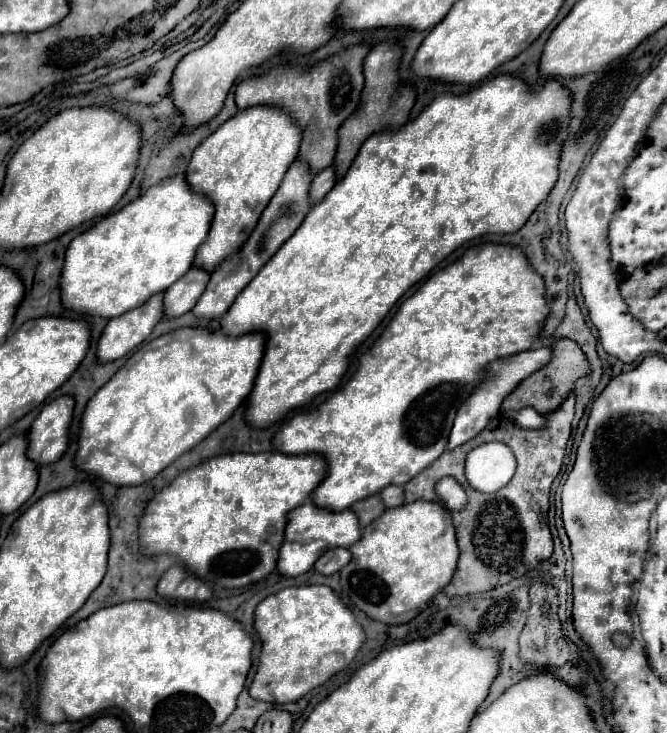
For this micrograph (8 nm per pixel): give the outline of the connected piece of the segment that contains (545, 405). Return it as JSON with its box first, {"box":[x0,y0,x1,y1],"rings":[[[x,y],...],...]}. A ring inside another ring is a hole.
{"box":[501,339,589,415],"rings":[[[557,339],[551,345],[551,361],[549,361],[549,365],[545,365],[545,369],[539,369],[537,373],[533,373],[525,381],[521,381],[519,387],[511,395],[507,395],[507,399],[503,401],[501,409],[503,411],[509,411],[509,409],[533,407],[541,415],[551,413],[551,411],[555,411],[565,401],[565,397],[573,389],[575,381],[579,377],[587,375],[587,373],[589,373],[589,365],[587,365],[587,359],[581,353],[579,345],[575,341],[569,341],[569,339]]]}

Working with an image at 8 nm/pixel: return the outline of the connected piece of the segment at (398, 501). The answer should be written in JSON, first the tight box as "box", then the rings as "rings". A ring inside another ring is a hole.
{"box":[381,485,403,509],"rings":[[[389,485],[387,489],[381,491],[381,499],[383,499],[383,503],[385,503],[387,509],[391,509],[391,507],[401,507],[401,505],[403,505],[403,487]]]}

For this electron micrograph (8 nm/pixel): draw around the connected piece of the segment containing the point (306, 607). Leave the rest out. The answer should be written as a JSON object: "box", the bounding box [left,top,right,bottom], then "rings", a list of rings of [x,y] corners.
{"box":[249,585,365,705],"rings":[[[327,585],[287,587],[275,595],[265,597],[255,609],[253,625],[261,639],[261,653],[259,653],[257,673],[249,687],[249,695],[257,701],[267,701],[277,705],[301,699],[311,689],[323,685],[331,675],[343,671],[355,659],[359,647],[365,641],[365,633],[361,625],[355,621],[355,615]]]}

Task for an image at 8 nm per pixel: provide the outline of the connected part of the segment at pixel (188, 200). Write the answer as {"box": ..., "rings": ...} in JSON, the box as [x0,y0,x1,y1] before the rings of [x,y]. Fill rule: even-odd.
{"box":[61,173,213,317],"rings":[[[183,173],[163,179],[155,189],[143,191],[123,209],[99,219],[89,231],[83,231],[71,241],[65,253],[65,265],[61,275],[63,305],[67,309],[99,317],[117,317],[133,307],[143,305],[151,295],[165,291],[169,285],[173,285],[179,277],[187,273],[197,255],[197,249],[209,233],[213,213],[213,201],[195,193]]]}

